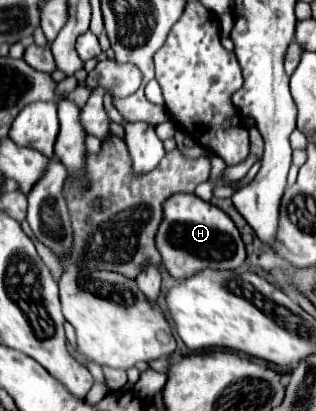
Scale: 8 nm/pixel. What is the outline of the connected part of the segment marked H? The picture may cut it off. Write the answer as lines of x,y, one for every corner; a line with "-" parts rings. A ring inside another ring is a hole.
176,195
164,205
164,221
160,223
156,245
162,255
162,265
174,279
186,279
202,269
238,269
246,261
246,249
234,221
216,205
202,201
196,195

